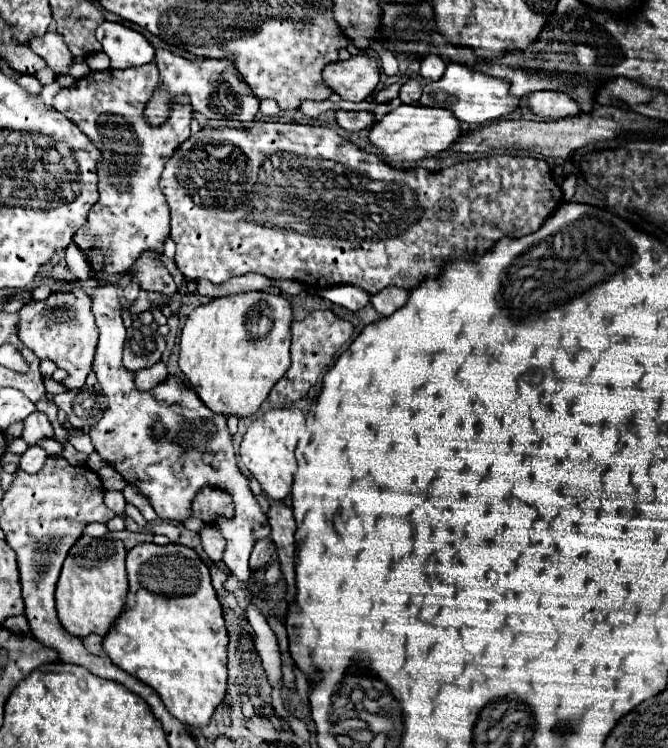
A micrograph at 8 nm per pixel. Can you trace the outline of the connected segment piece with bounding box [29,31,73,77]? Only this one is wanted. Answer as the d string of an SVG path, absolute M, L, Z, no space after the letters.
M47 31L45 37L41 39L33 39L29 43L31 51L41 55L45 59L45 63L49 65L49 69L61 77L61 75L69 75L69 65L73 65L73 55L67 49L63 37L55 31Z

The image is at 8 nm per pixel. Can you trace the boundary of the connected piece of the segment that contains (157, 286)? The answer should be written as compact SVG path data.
M143 253L139 261L135 263L135 269L131 275L141 283L143 291L157 291L163 295L175 295L177 285L167 273L167 269L161 263L161 257L155 257L155 253Z

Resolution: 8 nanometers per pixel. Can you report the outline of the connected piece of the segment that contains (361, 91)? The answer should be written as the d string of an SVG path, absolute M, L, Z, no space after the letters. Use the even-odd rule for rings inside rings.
M359 53L347 61L327 65L323 79L341 99L359 103L379 85L379 61L367 53Z

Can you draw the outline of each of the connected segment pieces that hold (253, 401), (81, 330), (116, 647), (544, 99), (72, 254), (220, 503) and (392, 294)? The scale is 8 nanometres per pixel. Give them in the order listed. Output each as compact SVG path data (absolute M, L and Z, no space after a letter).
M253 291L229 297L217 297L209 305L193 309L185 321L179 339L179 369L183 371L189 387L203 399L203 403L225 417L251 417L257 413L261 403L267 399L273 385L289 369L289 347L291 347L291 323L293 311L285 297Z
M75 289L71 293L53 293L47 301L31 301L21 307L19 311L19 339L39 357L39 359L49 359L53 361L59 369L67 371L67 377L61 381L67 389L79 389L85 385L87 375L93 371L93 361L95 361L95 349L97 349L97 339L99 339L99 329L95 325L95 317L91 313L91 297L85 289Z
M141 543L127 553L127 573L127 609L117 617L109 633L103 637L103 649L117 667L151 685L175 719L191 727L207 725L227 691L229 635L205 561L201 561L199 555L185 545L169 543L161 547L155 543Z
M539 91L529 97L531 113L539 117L573 117L579 115L579 105L571 97L559 91Z
M71 242L65 252L65 261L75 279L85 280L92 277L92 271L83 251Z
M203 487L193 501L193 515L205 525L213 525L219 517L233 517L233 501L223 489Z
M387 287L379 291L377 295L373 295L371 303L381 315L391 315L397 309L401 309L407 303L407 299L409 299L409 291L399 289L399 287Z

